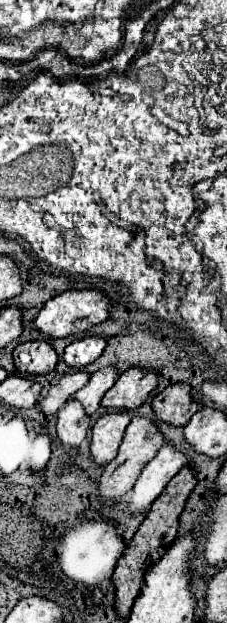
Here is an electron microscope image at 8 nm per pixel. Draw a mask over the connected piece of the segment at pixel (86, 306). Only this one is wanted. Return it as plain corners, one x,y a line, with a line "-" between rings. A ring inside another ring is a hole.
68,290
48,300
46,306
40,310
40,314
36,316
34,324
38,330
42,330
52,338
64,338
68,334
86,332
90,330
90,326
108,320
110,312
112,312
112,300
102,290

